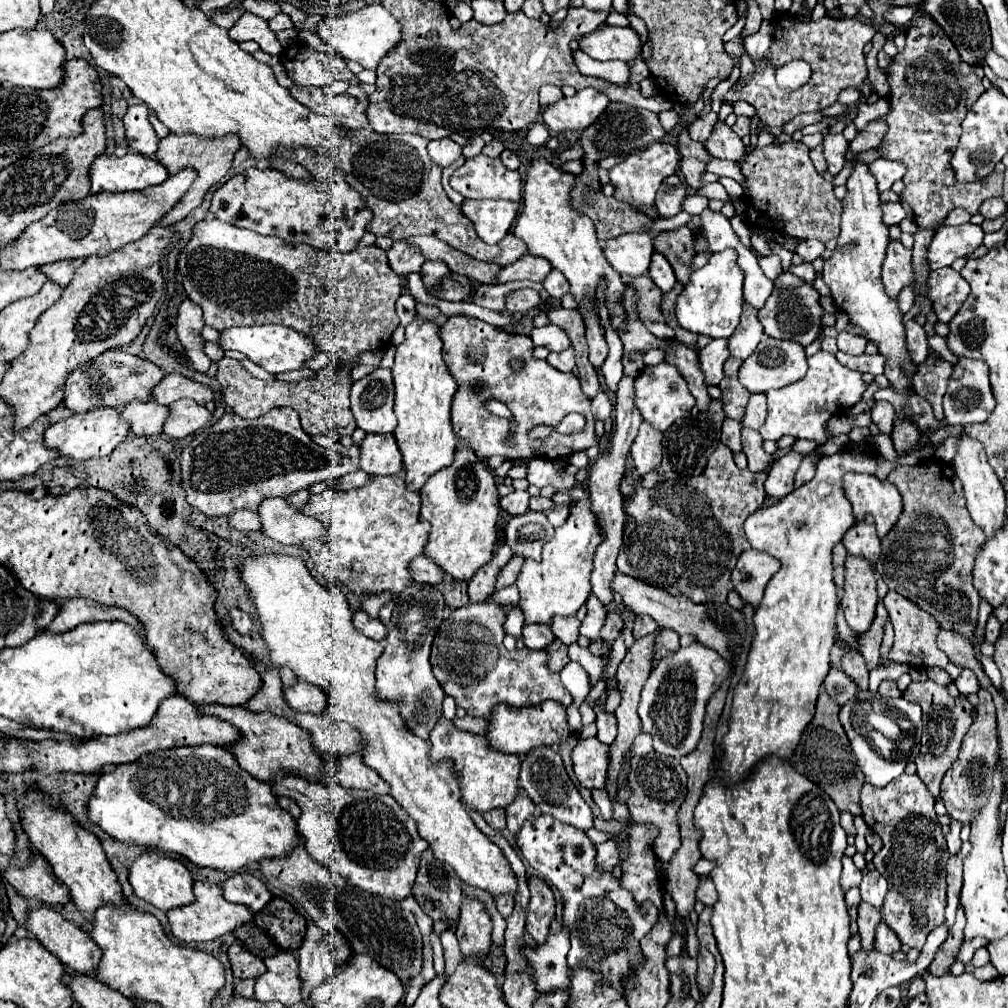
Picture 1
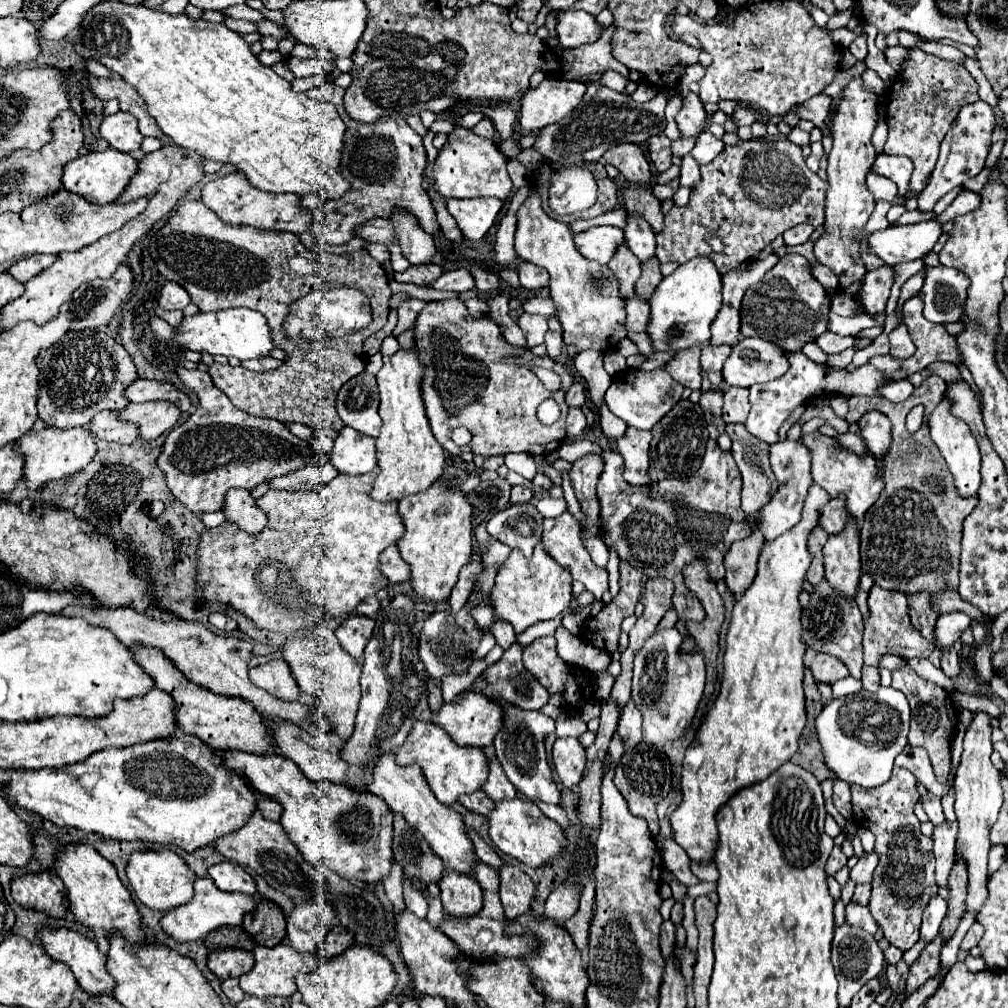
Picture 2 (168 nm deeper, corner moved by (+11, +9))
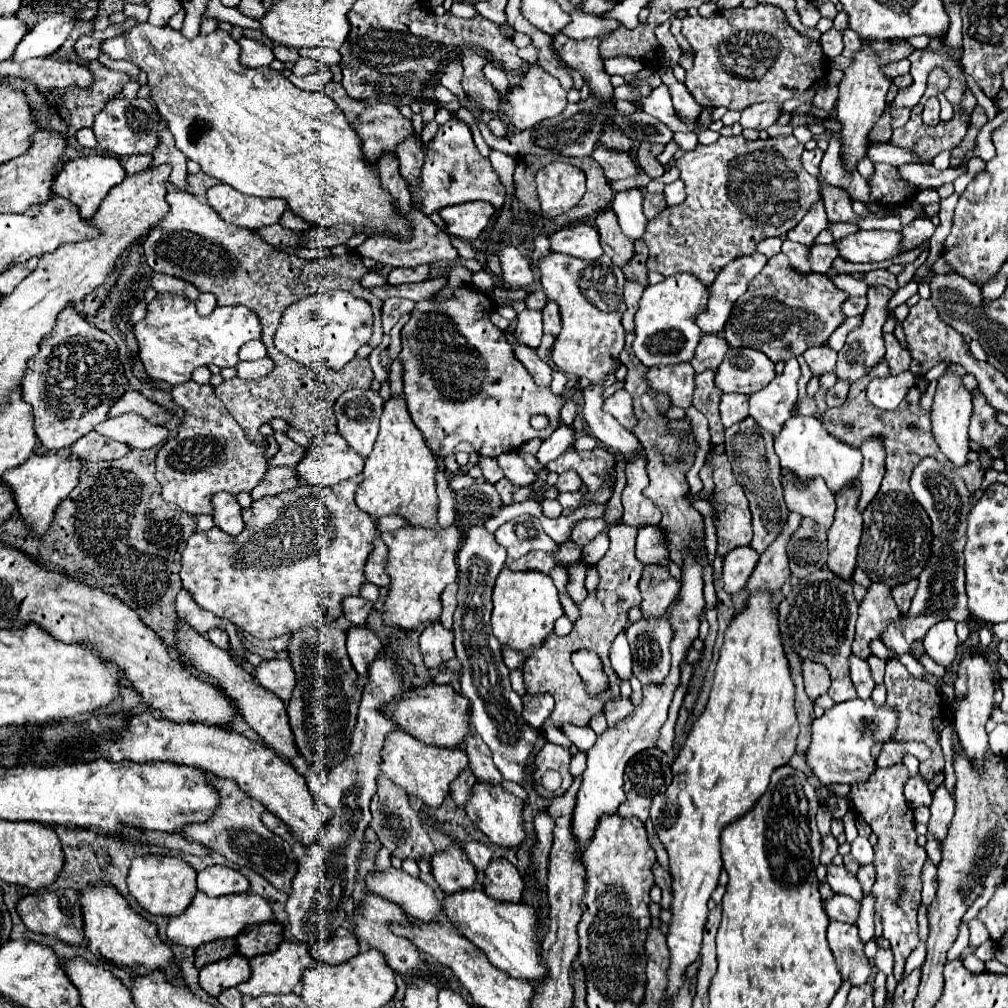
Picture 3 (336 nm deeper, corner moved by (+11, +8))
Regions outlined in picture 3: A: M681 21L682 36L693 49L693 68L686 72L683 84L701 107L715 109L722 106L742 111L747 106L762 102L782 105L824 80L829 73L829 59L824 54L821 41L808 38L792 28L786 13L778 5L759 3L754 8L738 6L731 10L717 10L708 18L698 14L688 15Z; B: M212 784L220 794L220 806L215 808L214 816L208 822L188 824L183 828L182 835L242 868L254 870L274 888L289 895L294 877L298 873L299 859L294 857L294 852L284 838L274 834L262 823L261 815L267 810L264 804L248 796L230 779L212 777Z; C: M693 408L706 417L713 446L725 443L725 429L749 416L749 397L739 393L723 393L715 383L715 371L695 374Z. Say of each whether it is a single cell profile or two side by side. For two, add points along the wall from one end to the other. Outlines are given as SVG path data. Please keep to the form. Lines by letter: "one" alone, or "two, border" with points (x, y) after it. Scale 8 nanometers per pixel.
A: one
B: one
C: two, border (723, 393), (719, 401), (718, 412), (724, 429)

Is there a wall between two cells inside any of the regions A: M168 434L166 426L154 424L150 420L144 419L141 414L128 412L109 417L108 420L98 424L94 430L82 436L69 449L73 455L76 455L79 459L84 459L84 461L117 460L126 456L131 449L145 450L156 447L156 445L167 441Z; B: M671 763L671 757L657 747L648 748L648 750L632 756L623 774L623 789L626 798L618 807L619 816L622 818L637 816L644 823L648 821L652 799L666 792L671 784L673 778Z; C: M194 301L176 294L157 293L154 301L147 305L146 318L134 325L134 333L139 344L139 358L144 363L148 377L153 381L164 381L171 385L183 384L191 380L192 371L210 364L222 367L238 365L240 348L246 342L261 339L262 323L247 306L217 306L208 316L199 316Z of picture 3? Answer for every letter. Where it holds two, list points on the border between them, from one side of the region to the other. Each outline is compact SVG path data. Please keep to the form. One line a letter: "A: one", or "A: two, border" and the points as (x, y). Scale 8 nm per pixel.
A: two, border (94, 429), (109, 438), (124, 442), (131, 448)
B: one
C: one

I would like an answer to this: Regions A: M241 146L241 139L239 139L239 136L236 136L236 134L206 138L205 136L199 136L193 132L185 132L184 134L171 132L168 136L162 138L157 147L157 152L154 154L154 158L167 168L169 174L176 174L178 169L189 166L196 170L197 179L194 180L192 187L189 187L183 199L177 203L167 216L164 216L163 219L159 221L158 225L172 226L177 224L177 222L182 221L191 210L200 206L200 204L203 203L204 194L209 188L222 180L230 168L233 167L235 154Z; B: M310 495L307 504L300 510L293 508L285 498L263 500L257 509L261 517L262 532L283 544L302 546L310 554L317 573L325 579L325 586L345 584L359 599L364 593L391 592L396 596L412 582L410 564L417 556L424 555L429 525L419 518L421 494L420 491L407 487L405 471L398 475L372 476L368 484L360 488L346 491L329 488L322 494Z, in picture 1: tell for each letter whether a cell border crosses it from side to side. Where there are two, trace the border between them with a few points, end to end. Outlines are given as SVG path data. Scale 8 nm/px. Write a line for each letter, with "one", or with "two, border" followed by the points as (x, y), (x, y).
A: one
B: two, border (299, 510), (318, 519), (325, 529), (324, 535), (320, 539), (306, 541), (301, 545)

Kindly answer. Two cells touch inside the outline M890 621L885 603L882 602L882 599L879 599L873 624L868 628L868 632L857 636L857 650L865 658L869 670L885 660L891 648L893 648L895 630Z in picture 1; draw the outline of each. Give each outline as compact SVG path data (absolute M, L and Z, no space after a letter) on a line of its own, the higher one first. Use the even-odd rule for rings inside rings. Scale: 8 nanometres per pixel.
M879 599L873 624L868 628L868 632L857 636L857 650L865 658L869 670L878 666L882 661L879 649L881 648L881 640L883 640L883 632L885 632L885 622L889 619L889 612L885 608L885 603L882 602L882 599Z
M889 619L887 622L885 622L885 632L883 632L883 640L881 640L881 648L879 649L880 658L882 661L886 659L887 655L891 651L891 648L893 648L893 643L895 642L895 630L890 621L891 620Z

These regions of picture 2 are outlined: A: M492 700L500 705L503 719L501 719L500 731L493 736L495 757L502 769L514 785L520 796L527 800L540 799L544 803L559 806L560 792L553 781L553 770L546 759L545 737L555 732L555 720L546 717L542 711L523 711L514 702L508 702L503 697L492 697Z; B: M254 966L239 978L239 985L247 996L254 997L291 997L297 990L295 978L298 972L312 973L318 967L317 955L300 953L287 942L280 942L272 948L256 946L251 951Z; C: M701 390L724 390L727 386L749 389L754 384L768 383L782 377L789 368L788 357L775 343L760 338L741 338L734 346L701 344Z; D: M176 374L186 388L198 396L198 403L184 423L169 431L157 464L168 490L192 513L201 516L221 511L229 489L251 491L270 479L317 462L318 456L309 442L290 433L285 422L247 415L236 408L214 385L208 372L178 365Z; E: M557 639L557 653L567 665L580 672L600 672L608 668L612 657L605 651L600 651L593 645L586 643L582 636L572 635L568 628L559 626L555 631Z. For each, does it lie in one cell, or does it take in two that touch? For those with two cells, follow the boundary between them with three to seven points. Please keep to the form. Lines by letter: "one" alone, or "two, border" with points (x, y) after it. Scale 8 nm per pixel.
A: one
B: one
C: two, border (731, 346), (729, 355), (721, 368), (721, 376), (726, 386)
D: one
E: one

